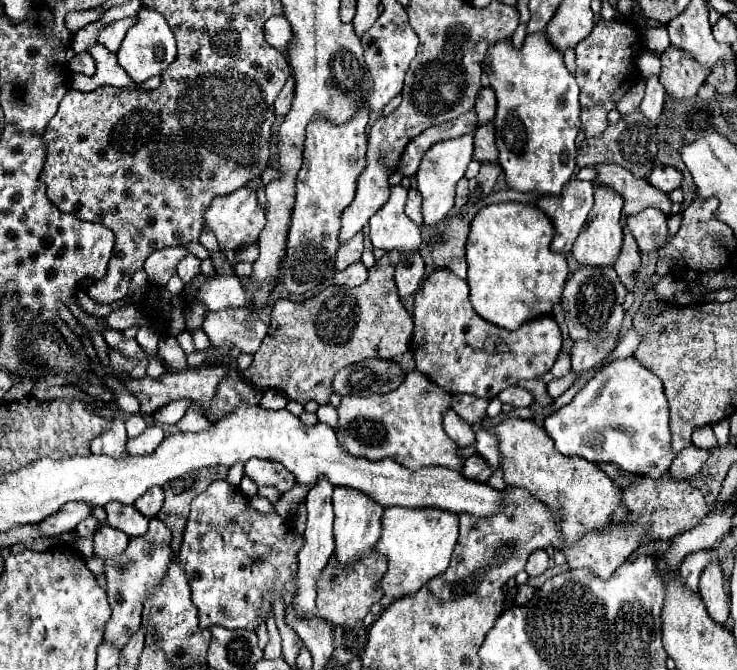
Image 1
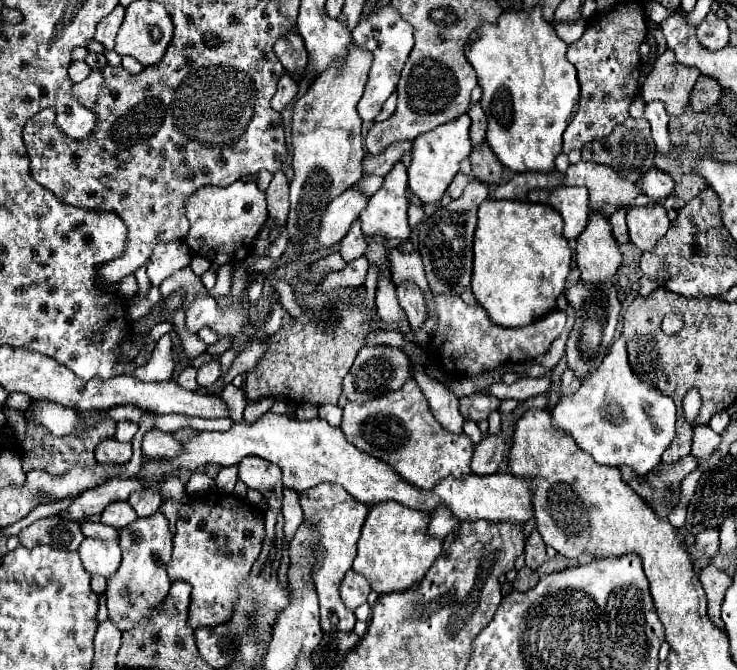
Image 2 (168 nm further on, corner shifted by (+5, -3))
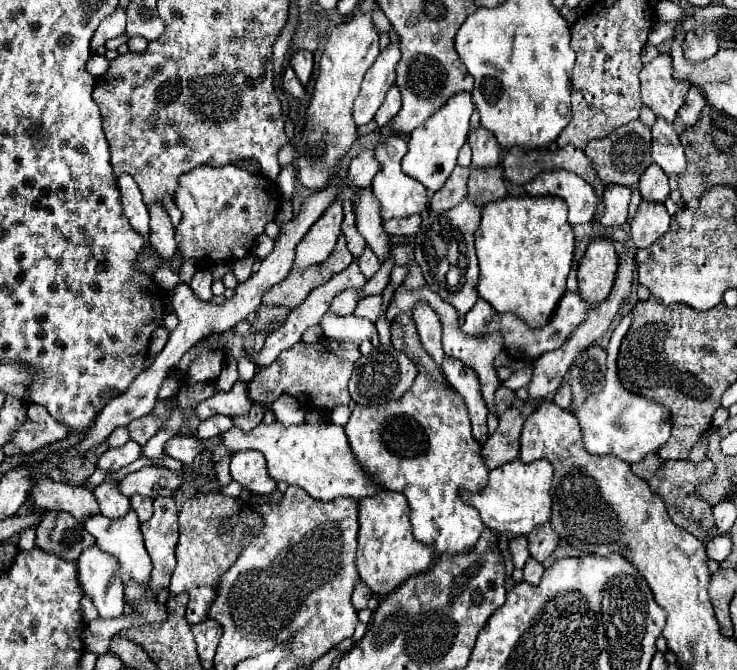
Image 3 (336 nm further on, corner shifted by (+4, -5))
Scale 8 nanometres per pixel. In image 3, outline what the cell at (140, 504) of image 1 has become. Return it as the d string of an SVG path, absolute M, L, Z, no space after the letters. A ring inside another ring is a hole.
M141 495L131 497L131 507L137 511L141 521L147 521L153 515L153 501L149 497L141 497Z

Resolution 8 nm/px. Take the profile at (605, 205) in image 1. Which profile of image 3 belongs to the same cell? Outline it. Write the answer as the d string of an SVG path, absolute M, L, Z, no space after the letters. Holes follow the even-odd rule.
M595 239L589 243L585 255L579 261L577 277L579 277L579 295L589 303L601 303L609 297L615 273L617 273L617 253L609 239Z

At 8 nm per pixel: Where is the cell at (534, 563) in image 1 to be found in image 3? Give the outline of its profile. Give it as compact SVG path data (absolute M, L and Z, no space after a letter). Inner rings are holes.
M545 523L543 527L537 527L535 531L531 531L527 541L529 541L529 553L531 553L531 557L543 563L555 551L555 547L559 543L559 535L551 527L551 523Z

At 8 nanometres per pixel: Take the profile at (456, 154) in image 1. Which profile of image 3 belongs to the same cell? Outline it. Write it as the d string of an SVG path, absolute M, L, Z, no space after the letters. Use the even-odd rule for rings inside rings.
M461 91L461 93L453 95L445 105L441 105L423 125L413 129L409 135L409 143L407 143L409 149L401 161L403 171L407 175L411 175L413 179L421 181L431 191L437 191L439 187L443 187L443 183L447 181L447 177L451 175L451 171L457 165L457 153L459 153L461 145L467 141L469 117L471 117L473 109L475 107L471 101L471 93Z

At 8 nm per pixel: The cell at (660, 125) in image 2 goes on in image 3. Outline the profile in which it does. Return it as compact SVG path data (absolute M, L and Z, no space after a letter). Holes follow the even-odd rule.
M657 119L653 125L653 141L651 141L651 155L653 161L669 175L681 175L687 167L683 145L679 141L679 135L671 127L671 123Z

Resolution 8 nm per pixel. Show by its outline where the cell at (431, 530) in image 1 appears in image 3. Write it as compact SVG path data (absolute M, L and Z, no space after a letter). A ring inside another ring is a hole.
M389 489L377 491L371 497L359 499L359 547L357 569L361 579L373 593L387 595L397 589L405 579L429 569L433 563L433 551L425 543L419 543L411 533L409 503L403 493Z

